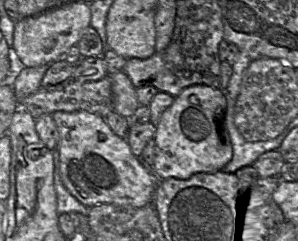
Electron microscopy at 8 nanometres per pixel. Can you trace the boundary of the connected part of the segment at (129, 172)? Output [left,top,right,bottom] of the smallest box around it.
[52,110,159,208]

